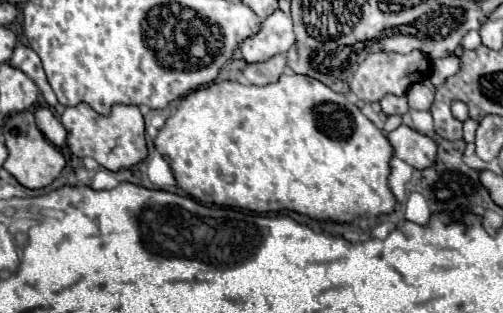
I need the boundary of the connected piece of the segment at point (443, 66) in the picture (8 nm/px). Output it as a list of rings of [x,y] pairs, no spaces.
[[[456,55],[444,57],[444,59],[434,59],[432,61],[432,77],[430,81],[438,87],[442,85],[450,75],[456,75],[460,71],[460,59]]]

